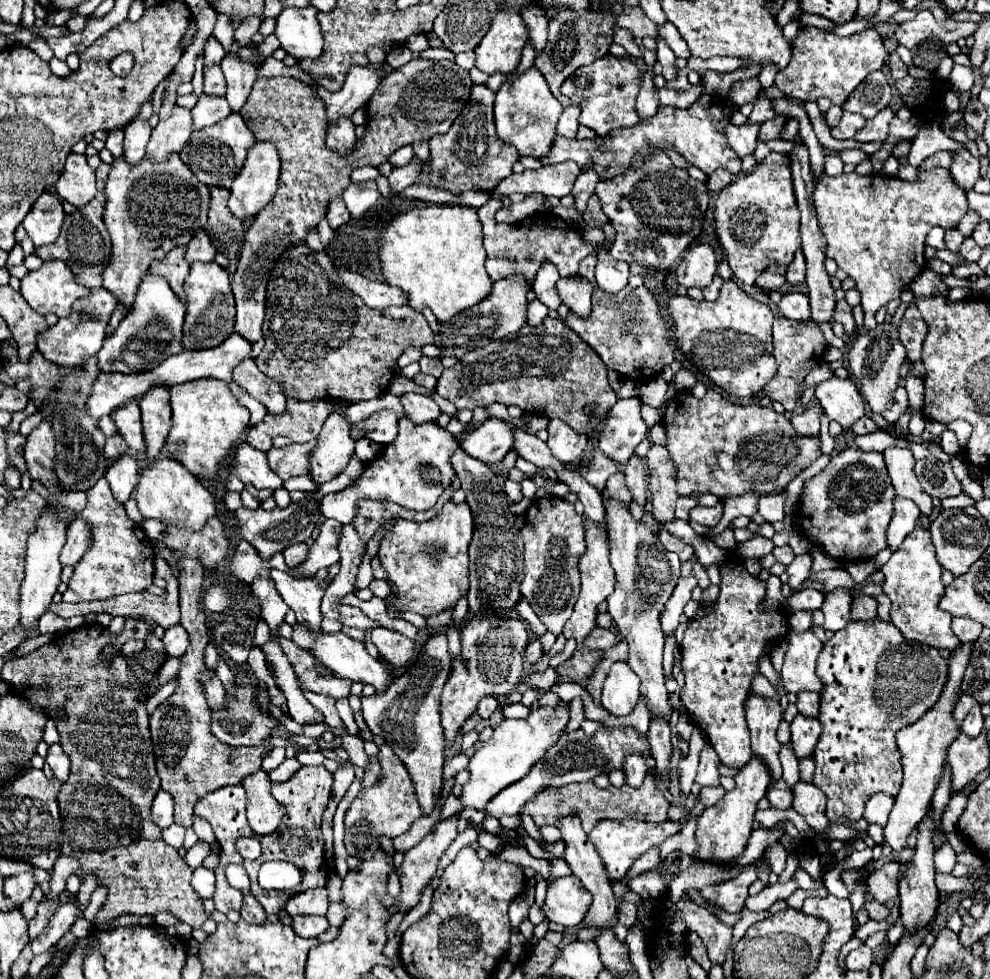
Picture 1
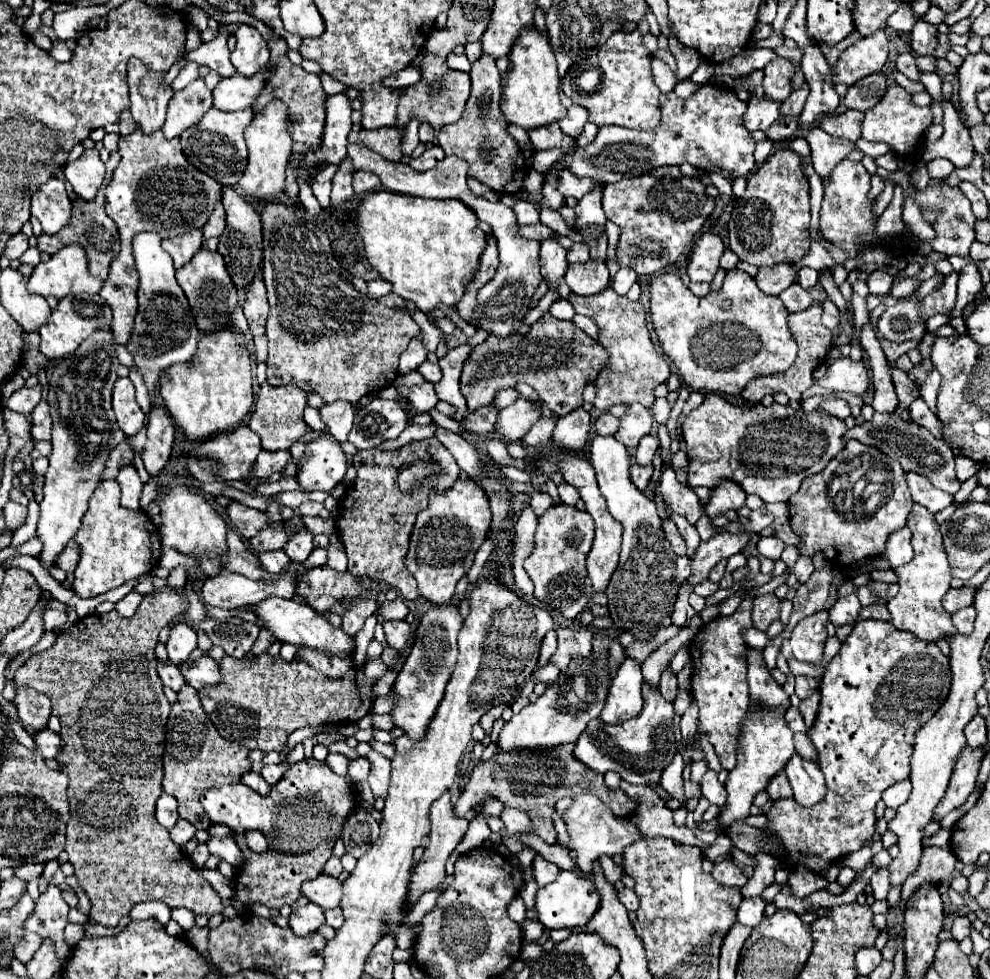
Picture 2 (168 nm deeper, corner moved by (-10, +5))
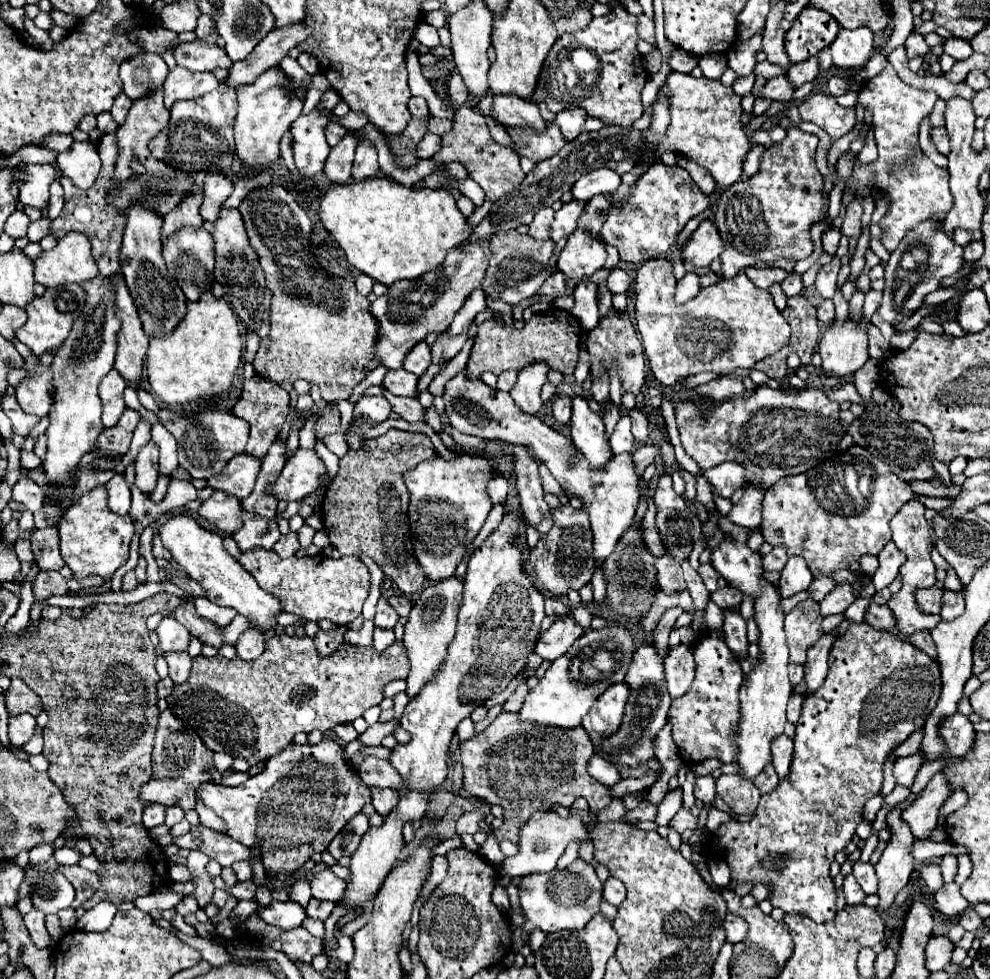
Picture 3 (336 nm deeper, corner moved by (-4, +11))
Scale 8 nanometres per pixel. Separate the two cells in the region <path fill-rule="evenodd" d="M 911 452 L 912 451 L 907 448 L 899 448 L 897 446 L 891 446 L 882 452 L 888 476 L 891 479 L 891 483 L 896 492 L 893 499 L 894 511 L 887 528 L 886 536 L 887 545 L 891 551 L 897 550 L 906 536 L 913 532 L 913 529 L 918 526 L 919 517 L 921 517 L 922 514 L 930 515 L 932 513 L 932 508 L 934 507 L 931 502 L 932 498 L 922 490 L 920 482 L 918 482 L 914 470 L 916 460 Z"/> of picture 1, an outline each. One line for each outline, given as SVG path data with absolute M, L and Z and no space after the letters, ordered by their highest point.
M891 446L882 452L888 476L891 479L896 496L913 500L922 514L930 515L934 507L929 494L925 493L915 474L916 460L907 448Z
M896 496L893 499L893 515L887 528L887 545L891 551L897 550L906 536L918 526L919 517L922 516L919 507L913 500Z

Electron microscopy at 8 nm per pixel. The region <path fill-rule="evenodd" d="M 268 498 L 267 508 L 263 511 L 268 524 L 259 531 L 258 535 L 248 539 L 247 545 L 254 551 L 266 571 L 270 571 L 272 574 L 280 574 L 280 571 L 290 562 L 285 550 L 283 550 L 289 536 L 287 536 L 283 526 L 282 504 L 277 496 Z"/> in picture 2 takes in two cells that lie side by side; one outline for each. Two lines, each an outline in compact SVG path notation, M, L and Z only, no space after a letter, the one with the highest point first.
M270 496L268 498L267 508L263 511L268 524L259 531L258 535L247 540L247 545L254 553L283 550L285 543L289 539L283 526L284 518L281 516L282 504L277 499L277 496Z
M285 550L263 551L255 554L262 563L262 567L272 574L280 574L280 571L290 562Z

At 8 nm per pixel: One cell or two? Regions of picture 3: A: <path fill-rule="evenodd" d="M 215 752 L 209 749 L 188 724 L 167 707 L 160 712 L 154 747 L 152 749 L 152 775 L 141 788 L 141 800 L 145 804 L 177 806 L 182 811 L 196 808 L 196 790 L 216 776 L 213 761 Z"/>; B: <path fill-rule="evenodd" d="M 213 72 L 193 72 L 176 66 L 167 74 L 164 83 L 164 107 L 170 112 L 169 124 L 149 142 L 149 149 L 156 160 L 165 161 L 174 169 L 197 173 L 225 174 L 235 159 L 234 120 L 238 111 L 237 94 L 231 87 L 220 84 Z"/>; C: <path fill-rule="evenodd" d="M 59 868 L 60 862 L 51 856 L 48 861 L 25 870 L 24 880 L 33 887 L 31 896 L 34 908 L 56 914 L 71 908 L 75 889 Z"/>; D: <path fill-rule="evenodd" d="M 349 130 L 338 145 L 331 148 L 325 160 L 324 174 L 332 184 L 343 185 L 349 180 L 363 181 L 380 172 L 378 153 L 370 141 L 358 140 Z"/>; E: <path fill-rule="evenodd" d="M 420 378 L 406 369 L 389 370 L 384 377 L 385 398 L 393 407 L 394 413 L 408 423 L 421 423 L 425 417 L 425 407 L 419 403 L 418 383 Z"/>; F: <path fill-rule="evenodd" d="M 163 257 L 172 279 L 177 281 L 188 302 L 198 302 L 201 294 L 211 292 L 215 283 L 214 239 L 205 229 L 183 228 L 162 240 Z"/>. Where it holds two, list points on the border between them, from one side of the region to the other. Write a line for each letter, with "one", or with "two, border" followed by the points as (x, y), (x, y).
A: one
B: two, border (219, 83), (214, 89), (196, 98), (178, 99), (170, 107), (170, 111)
C: one
D: two, border (358, 143), (352, 160), (352, 179)
E: two, border (386, 391), (389, 390), (396, 395), (416, 398)
F: one

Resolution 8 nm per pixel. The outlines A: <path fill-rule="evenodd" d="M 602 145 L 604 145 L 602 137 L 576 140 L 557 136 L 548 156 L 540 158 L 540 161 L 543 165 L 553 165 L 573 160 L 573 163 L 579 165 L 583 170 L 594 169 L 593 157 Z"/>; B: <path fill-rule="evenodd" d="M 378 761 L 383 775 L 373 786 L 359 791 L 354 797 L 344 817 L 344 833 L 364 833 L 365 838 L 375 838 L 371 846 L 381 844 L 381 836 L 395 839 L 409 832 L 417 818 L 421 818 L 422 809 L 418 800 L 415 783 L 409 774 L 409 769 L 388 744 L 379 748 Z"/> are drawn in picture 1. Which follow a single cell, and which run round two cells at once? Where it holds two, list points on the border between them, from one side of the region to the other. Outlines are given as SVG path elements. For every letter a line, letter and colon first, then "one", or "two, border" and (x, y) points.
A: one
B: one

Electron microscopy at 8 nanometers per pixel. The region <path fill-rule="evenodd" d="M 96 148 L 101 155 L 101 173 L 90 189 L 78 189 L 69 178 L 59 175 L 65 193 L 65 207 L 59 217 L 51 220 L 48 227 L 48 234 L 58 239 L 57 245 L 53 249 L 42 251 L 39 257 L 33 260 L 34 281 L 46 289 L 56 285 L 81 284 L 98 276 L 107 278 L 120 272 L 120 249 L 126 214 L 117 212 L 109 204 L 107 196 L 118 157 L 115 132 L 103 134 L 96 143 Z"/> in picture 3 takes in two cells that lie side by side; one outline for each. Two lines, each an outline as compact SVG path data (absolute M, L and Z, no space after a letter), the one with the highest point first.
M114 133L103 134L98 143L97 151L101 155L101 173L90 189L81 190L70 179L59 175L59 180L64 190L65 207L59 217L51 220L48 227L48 234L55 239L65 237L65 234L76 231L83 233L90 241L92 256L97 264L100 277L111 277L114 273L120 272L120 249L126 224L126 214L117 212L108 202L108 190L111 187L114 176L115 162L118 157L117 136Z
M76 231L57 240L53 249L42 251L34 263L34 281L46 289L56 285L85 283L99 276L90 241Z

